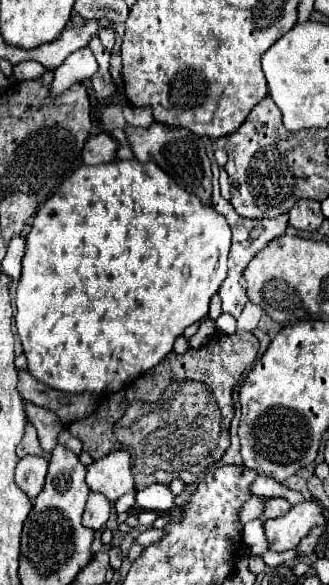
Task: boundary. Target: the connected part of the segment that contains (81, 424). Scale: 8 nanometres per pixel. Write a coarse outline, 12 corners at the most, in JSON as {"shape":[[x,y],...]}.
{"shape":[[252,332],[168,354],[68,426],[134,482],[194,484],[230,446]]}

